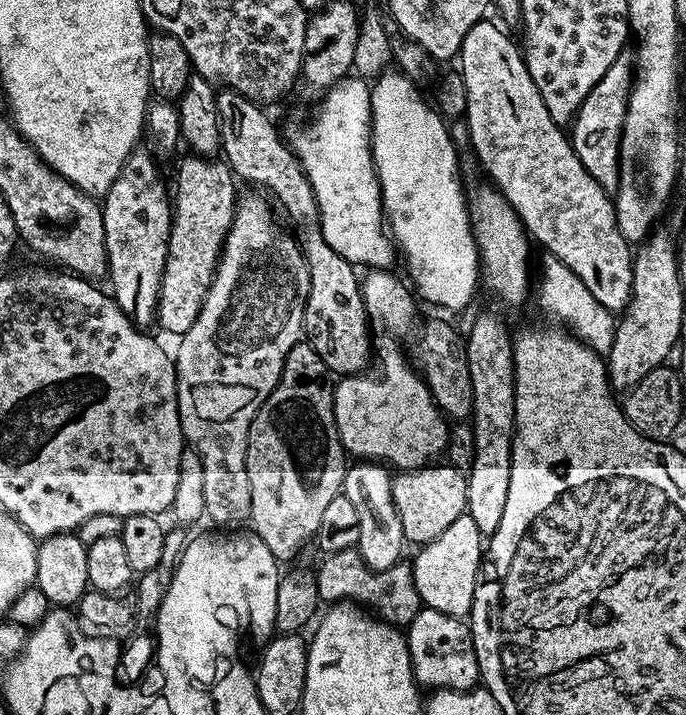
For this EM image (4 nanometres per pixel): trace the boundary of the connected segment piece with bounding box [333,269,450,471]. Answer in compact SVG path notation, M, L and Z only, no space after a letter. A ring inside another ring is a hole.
M371 269L361 279L369 323L378 333L373 347L374 365L369 372L337 381L333 389L335 424L347 453L382 458L398 470L413 471L445 453L450 428L424 380L399 351L397 340L411 330L416 318L416 298L413 291L392 274L387 269Z

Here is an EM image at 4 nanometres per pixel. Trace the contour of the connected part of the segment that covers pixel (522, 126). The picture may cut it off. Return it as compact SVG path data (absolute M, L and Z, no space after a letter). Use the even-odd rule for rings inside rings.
M485 18L480 20L470 28L470 31L463 39L463 44L460 47L458 57L459 71L466 83L467 110L464 115L464 122L468 126L468 136L472 144L472 148L485 172L490 176L491 183L499 189L507 201L510 202L513 210L516 212L517 219L521 220L525 226L525 231L531 236L531 239L542 244L542 247L547 253L557 256L566 266L570 268L582 280L583 285L594 294L594 299L600 302L606 310L613 314L623 313L628 306L628 300L632 296L632 257L633 249L630 247L628 240L618 228L617 214L615 201L611 195L606 194L607 189L594 181L590 177L589 171L582 166L581 160L574 154L571 139L567 133L561 128L561 125L556 124L550 117L549 110L546 109L545 102L542 101L542 96L538 92L538 88L534 84L534 80L530 77L529 68L525 64L523 51L521 47L504 32L503 27L498 28L491 19Z

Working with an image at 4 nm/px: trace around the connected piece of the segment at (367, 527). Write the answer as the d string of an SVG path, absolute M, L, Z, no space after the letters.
M356 464L344 474L342 494L354 502L360 519L359 549L366 566L373 572L390 570L401 563L400 556L406 549L402 518L398 518L398 510L394 506L392 493L393 473L388 473L380 464Z

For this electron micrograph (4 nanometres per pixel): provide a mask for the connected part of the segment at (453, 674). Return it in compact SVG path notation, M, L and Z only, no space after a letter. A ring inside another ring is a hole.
M421 607L420 613L406 626L408 637L408 649L412 659L412 673L416 676L417 685L428 690L458 690L469 692L481 683L480 667L478 666L478 654L474 650L472 641L472 629L461 617L442 614L433 608Z

